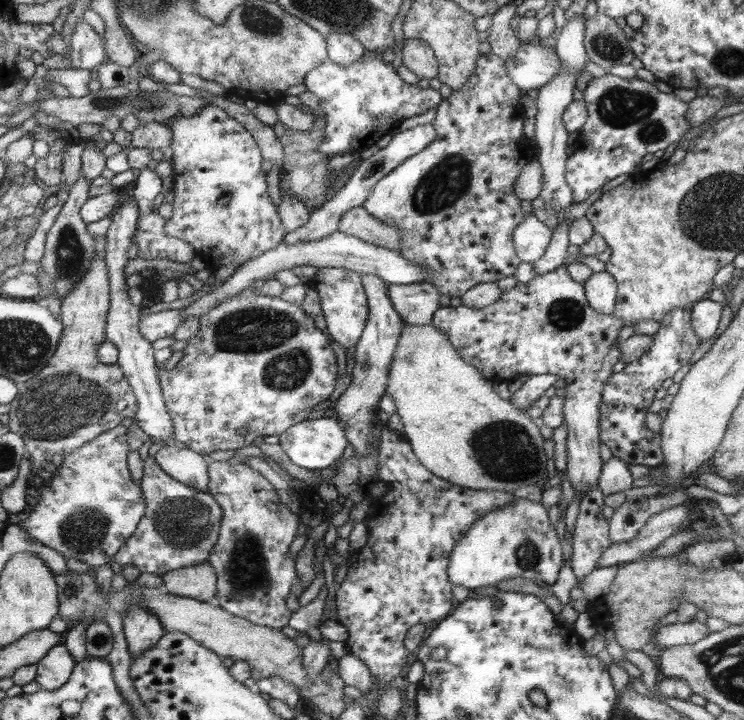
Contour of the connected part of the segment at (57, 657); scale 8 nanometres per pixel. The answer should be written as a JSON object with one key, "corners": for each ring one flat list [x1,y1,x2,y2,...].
{"corners":[[60,642,51,648,35,666,37,667,35,680,39,688,52,691,58,690,68,682,76,666,76,660,67,645]]}

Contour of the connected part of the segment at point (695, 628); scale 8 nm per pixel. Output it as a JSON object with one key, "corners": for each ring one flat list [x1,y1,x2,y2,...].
{"corners":[[697,620,690,622,677,622,674,624,666,624,658,628,658,632,652,639,655,639,660,646,670,648,671,646,684,646,684,644,696,644,700,640,710,635,710,629,705,624]]}

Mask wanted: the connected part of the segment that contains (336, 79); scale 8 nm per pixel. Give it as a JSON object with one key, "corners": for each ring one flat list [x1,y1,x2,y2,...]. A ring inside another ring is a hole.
{"corners":[[365,54,363,58,359,58,350,66,336,64,335,61,328,58,307,74,304,86,320,98,320,107,326,114,325,139,319,144,318,150,322,154,326,154,329,159,337,155,344,155,347,152,360,153,366,150,368,146,376,144,382,136,389,134,398,122,412,118,412,116,418,116,427,110,434,110,443,102,440,91,431,87,422,88,418,85,404,84,402,78,392,70,392,66,384,64,384,60,376,54]]}

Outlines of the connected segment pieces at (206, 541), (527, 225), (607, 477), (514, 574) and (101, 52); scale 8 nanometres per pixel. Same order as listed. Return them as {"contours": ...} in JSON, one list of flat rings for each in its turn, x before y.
{"contours":[[[148,457,144,464,142,483,148,490,144,492,147,498,148,510,138,524,138,530,124,543,122,550,114,556,114,562,135,566,141,573,150,572,158,576,166,575,168,571,176,571,182,567,194,567,206,563,218,542,218,534,222,526,223,509,210,492,202,492,190,486,180,486,163,468,160,468,155,457]],[[533,213,527,214,514,230,515,249,524,262,534,263,542,258,550,244,553,230]],[[613,456,603,464,603,472,599,478,599,490,604,496,620,494,633,488,636,476,632,476,632,468,622,458]],[[518,497,510,505,481,516,450,554,447,572,451,583,472,591,515,578,554,584,562,568,562,546,556,538,554,524,548,520,546,508,540,503]],[[84,19,80,20,72,32,69,60,71,66,77,69,91,71,105,58,105,46,98,32,87,24]]]}

